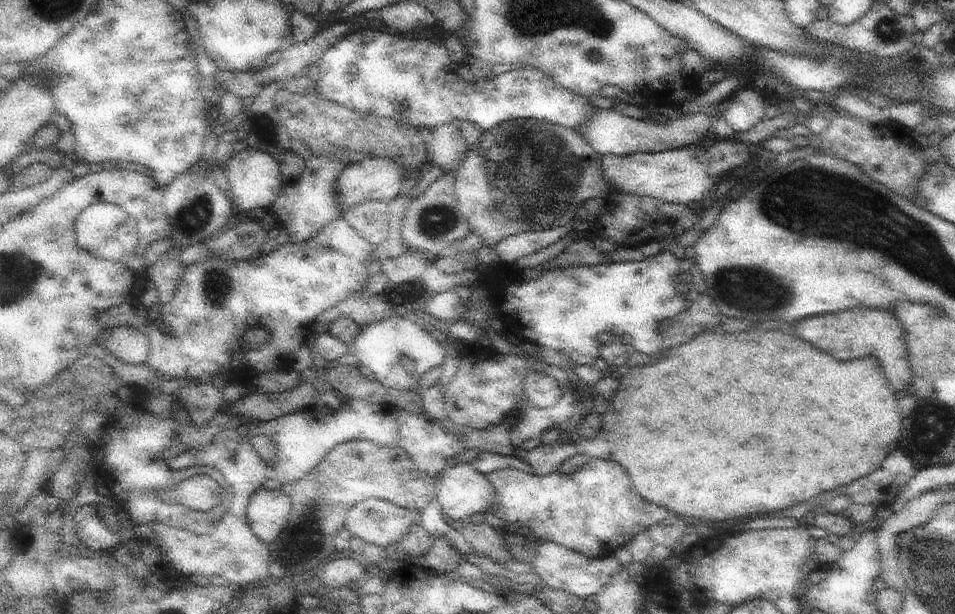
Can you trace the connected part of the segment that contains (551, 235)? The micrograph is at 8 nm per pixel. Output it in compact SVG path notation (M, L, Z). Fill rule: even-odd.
M567 222L560 228L550 228L550 230L544 230L544 232L526 231L512 235L501 240L495 251L501 258L502 264L509 268L514 267L514 260L518 260L520 256L534 254L534 252L550 246L552 242L564 238L572 228L574 228L574 222Z

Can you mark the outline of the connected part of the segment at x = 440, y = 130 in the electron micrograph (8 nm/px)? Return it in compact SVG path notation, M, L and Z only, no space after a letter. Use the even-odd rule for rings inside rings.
M457 122L435 127L430 150L432 160L446 172L456 172L462 166L468 152L468 143Z

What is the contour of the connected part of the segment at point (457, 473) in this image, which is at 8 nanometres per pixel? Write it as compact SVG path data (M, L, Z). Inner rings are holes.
M459 463L452 467L444 465L443 470L436 476L436 498L440 501L444 516L454 525L462 523L472 514L485 514L494 510L498 502L497 490L493 487L490 479L478 472L470 463Z

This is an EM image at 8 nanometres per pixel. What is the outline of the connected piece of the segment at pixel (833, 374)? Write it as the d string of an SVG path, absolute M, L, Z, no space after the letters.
M722 327L713 331L701 332L694 340L678 346L664 349L654 360L656 364L650 364L650 368L636 370L636 376L640 378L630 380L630 370L623 369L619 382L620 388L616 396L610 400L607 409L600 413L601 429L593 440L582 445L583 452L590 457L601 458L607 461L618 462L626 468L636 492L644 496L648 502L664 507L667 511L672 511L678 516L689 521L700 522L700 520L712 520L714 522L724 522L724 520L734 520L734 518L746 518L746 516L758 516L758 514L768 514L768 512L780 512L784 508L790 508L794 504L806 502L810 498L820 496L822 492L830 492L838 486L850 484L866 474L874 472L886 460L896 447L901 445L902 430L904 422L900 416L900 406L896 400L894 390L890 388L886 374L880 368L880 362L873 356L862 358L862 360L852 360L852 362L840 362L828 356L826 352L816 350L812 344L798 336L788 336L784 332L760 332L760 330L750 330L742 334L728 334Z

